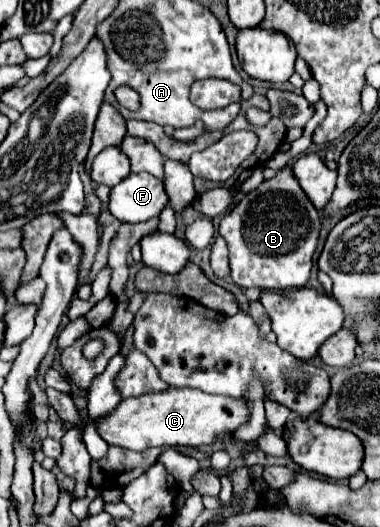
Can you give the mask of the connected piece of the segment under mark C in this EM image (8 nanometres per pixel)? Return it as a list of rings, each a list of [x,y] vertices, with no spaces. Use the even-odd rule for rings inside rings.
[[[167,388],[157,394],[145,394],[137,398],[125,398],[97,428],[107,444],[147,450],[151,446],[203,446],[229,438],[239,426],[249,424],[251,402],[245,398],[205,394],[197,388]]]

